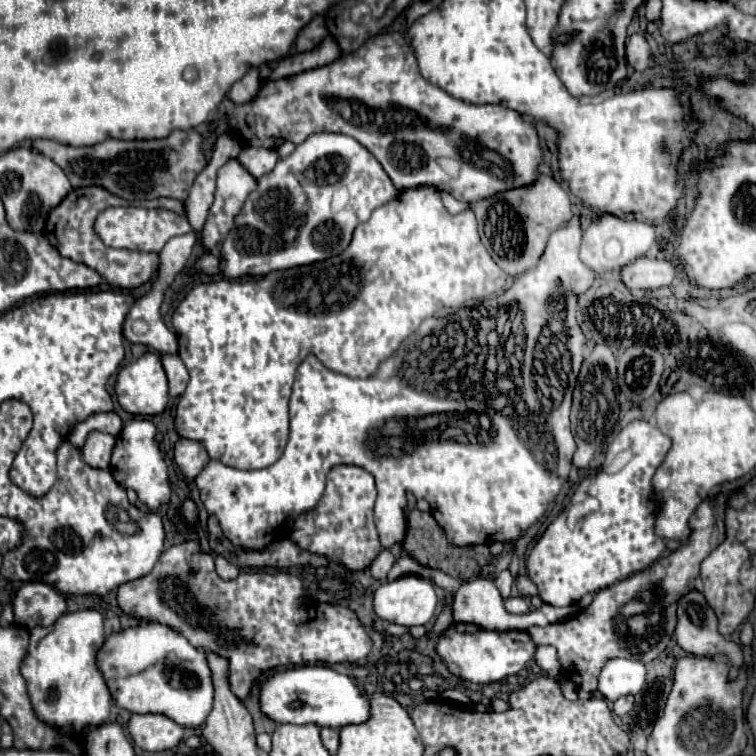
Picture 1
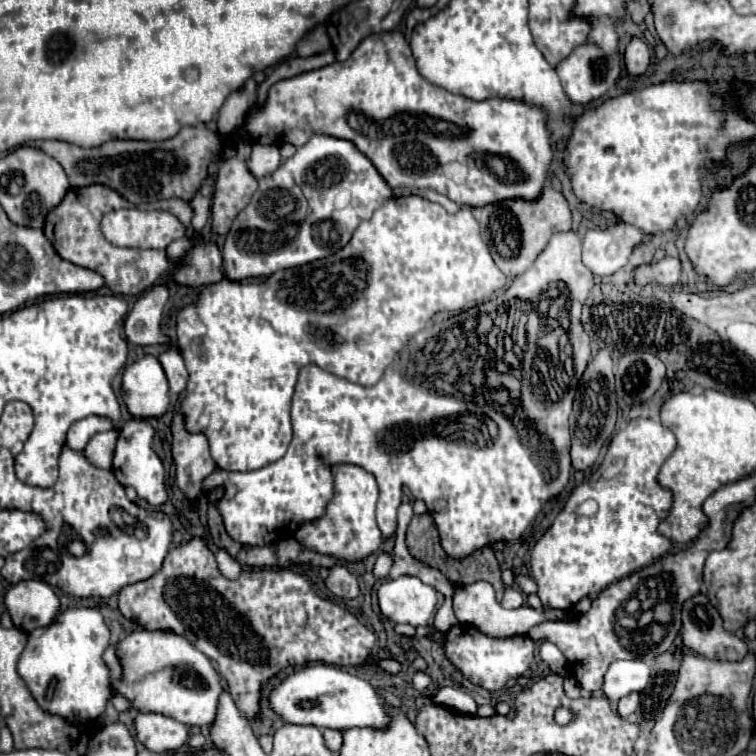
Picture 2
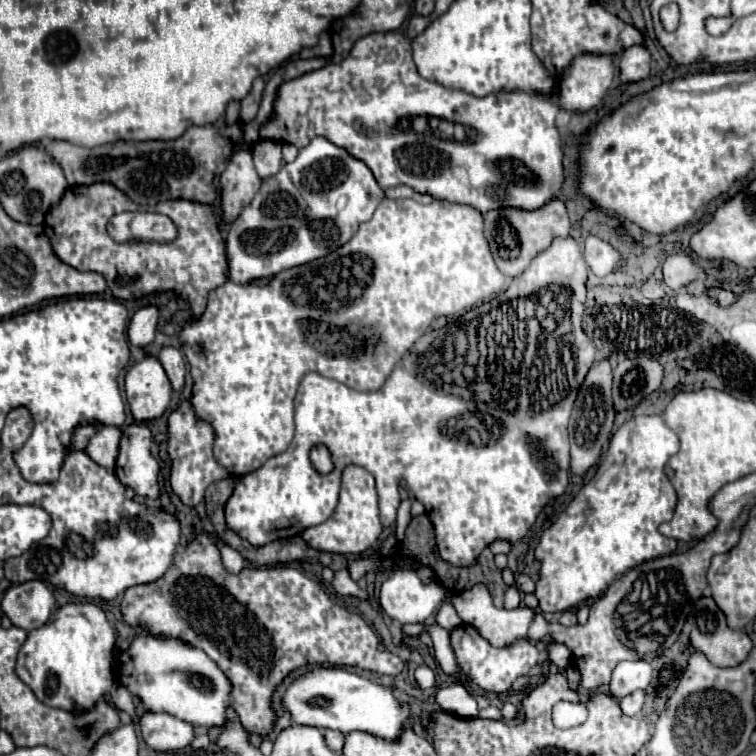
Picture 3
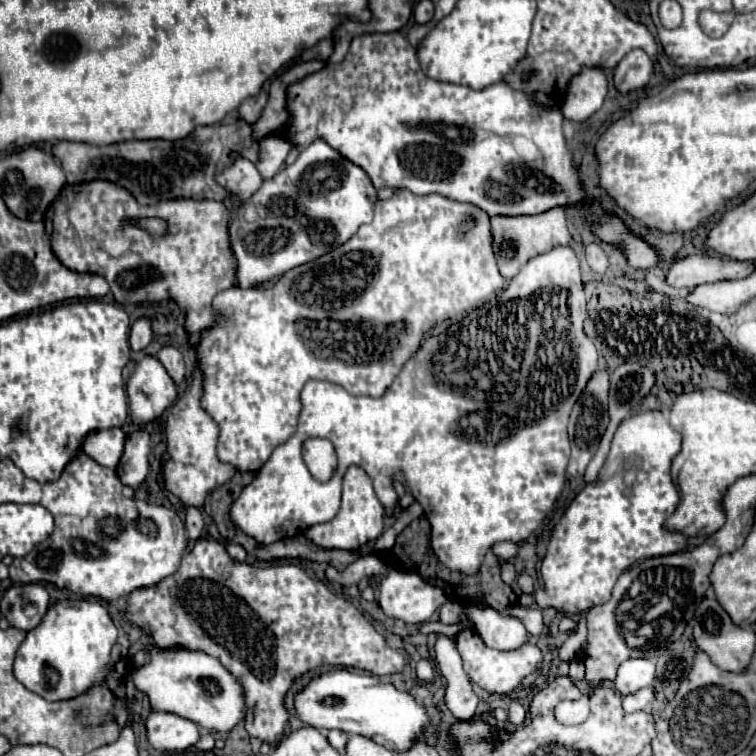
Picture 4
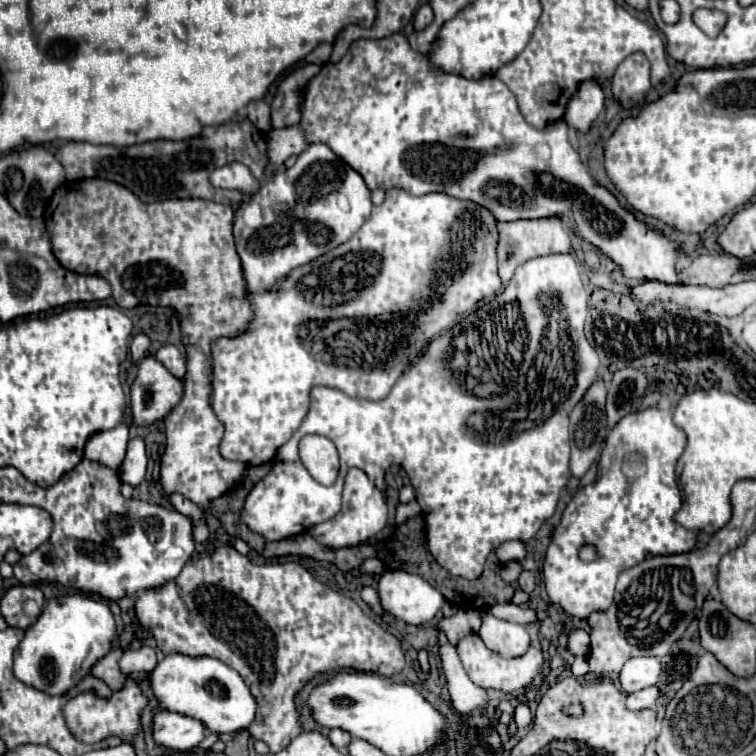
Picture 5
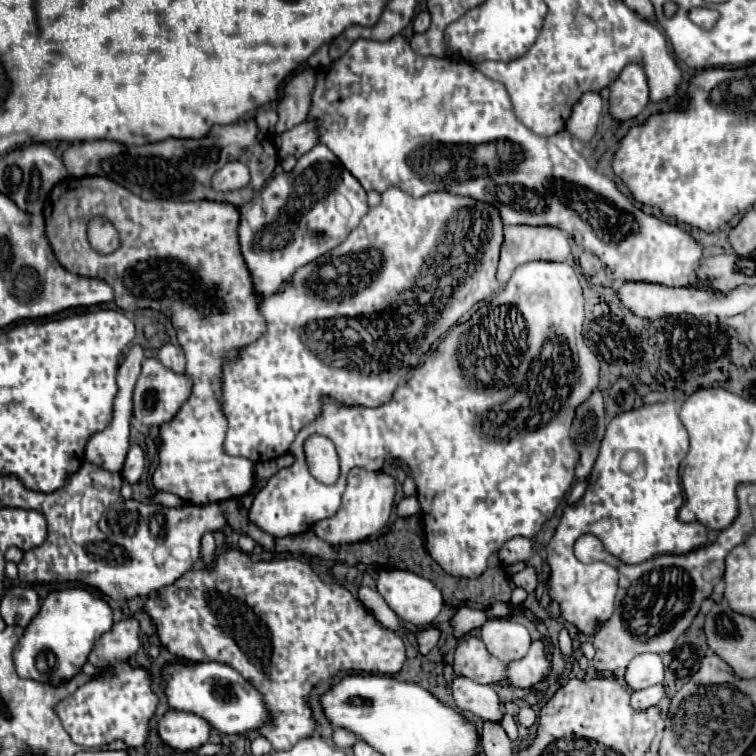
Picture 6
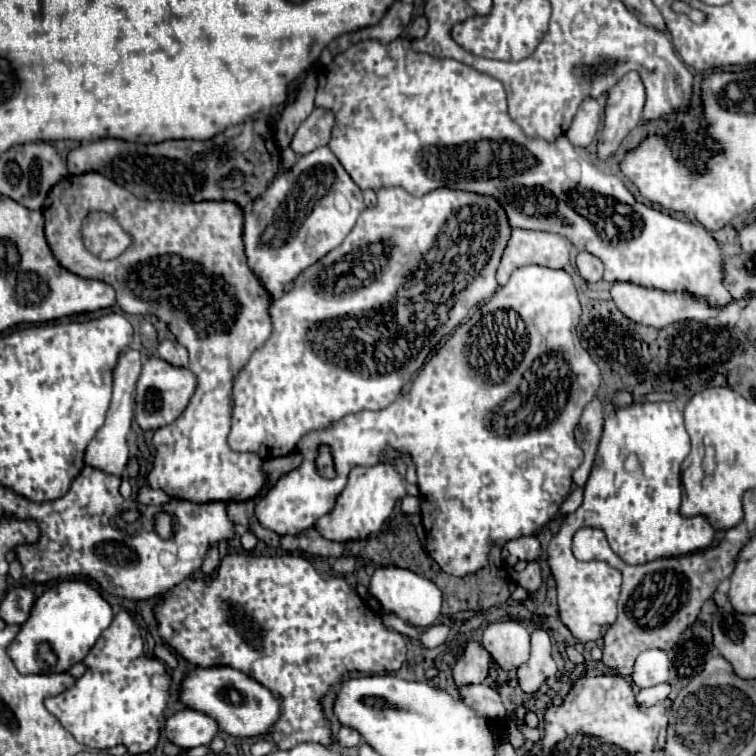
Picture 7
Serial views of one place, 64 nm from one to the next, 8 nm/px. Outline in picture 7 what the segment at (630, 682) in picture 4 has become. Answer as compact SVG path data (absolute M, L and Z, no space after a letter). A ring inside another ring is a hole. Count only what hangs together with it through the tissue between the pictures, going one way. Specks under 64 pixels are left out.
M646 650L642 652L632 670L632 684L638 688L650 688L662 682L668 682L668 654L664 650Z

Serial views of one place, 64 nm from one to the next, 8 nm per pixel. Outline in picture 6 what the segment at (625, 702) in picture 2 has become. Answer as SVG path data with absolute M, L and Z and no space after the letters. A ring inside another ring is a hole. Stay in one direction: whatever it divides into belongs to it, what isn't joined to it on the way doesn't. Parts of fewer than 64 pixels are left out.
M660 684L658 686L650 686L650 688L644 688L644 690L632 692L630 706L634 710L646 710L650 706L656 706L662 696L664 696L664 686L660 686Z

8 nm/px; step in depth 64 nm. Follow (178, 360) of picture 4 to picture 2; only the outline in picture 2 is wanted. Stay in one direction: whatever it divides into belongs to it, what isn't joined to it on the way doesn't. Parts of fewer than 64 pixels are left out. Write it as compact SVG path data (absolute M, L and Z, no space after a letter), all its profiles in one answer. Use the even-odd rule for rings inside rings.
M170 348L166 352L160 354L160 364L168 376L168 382L170 382L170 392L174 394L180 394L184 388L186 388L186 382L188 382L188 370L184 366L184 360L180 356L178 350Z

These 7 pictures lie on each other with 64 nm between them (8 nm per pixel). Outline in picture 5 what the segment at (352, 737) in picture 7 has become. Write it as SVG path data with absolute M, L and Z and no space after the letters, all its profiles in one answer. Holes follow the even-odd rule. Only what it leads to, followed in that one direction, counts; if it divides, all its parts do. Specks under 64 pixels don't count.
M338 728L330 730L328 738L330 738L330 742L332 742L336 748L346 748L346 746L350 744L350 740L352 740L352 736L350 736L348 732L344 732L344 730L338 730Z

